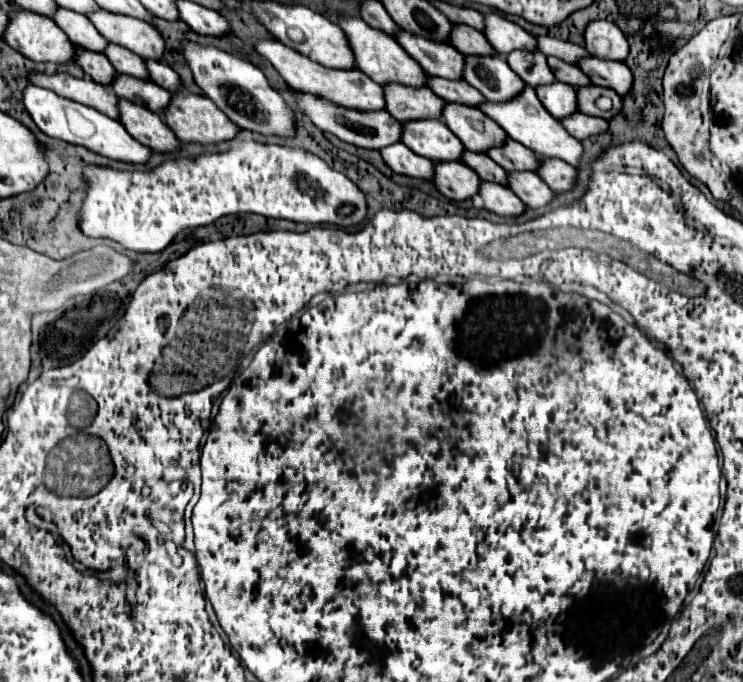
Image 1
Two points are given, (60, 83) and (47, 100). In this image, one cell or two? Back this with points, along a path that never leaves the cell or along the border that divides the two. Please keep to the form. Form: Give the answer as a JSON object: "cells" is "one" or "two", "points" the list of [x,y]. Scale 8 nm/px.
{"cells":"two","points":[[31,83],[52,90],[52,92],[56,92],[62,98],[74,100],[74,102],[89,106],[105,115]]}

